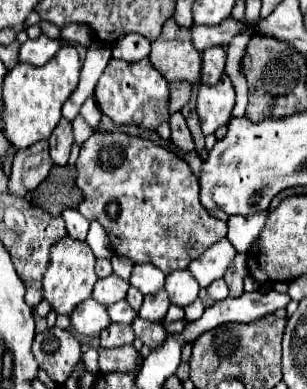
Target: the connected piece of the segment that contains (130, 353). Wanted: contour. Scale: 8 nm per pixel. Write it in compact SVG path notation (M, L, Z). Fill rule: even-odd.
M122 345L116 349L98 349L100 371L128 371L136 363L136 349L132 345Z

